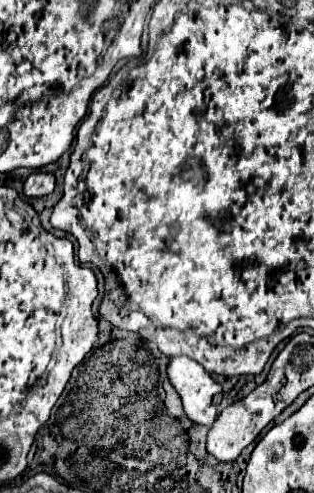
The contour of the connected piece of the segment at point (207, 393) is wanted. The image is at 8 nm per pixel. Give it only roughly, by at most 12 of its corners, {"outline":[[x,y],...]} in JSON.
{"outline":[[171,357],[167,377],[185,415],[211,427],[223,389],[189,357]]}

